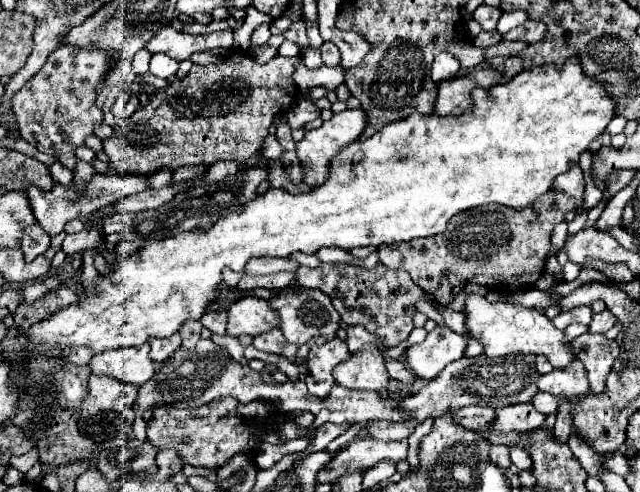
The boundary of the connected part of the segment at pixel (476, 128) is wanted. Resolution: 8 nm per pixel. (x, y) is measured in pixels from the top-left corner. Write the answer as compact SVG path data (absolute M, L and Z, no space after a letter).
M572 55L566 59L564 67L558 71L552 63L550 65L542 65L542 67L532 67L526 69L522 73L518 73L516 77L512 77L508 83L504 85L492 85L486 89L474 89L472 91L472 107L466 109L460 117L448 115L448 117L438 117L438 115L410 115L404 121L394 121L386 127L382 127L378 133L374 133L370 139L364 141L352 141L350 145L346 145L330 163L328 167L328 175L326 181L322 185L318 185L316 189L312 189L310 193L298 193L298 195L288 195L284 189L270 189L264 195L248 201L242 211L234 211L226 217L222 217L218 223L214 223L210 229L194 229L176 237L168 237L164 241L158 243L150 243L142 249L138 249L136 253L132 253L130 257L126 257L118 269L110 275L110 277L100 277L98 285L100 285L100 293L94 295L90 291L82 291L80 293L80 303L78 305L70 305L60 309L56 315L52 315L50 319L32 325L30 327L30 345L28 349L24 349L24 355L28 355L30 351L34 353L42 353L42 355L66 355L68 347L72 345L88 345L94 353L100 351L108 351L108 349L118 349L118 347L134 347L134 345L142 345L144 341L148 341L148 337L170 337L172 333L176 333L180 329L180 325L186 319L200 319L206 311L206 307L218 297L218 289L222 287L222 269L230 267L234 271L242 271L246 261L250 261L252 257L264 257L264 255L272 255L272 257L288 257L294 251L302 251L302 253L316 253L320 247L340 247L340 249L354 249L354 247L368 247L368 245L392 245L392 243L402 243L402 241L412 241L418 237L432 237L438 233L444 233L446 223L450 217L454 217L458 211L464 209L472 209L484 203L502 203L514 209L524 209L528 205L532 205L540 195L544 195L546 191L552 189L552 181L564 173L568 169L568 161L578 161L580 155L590 147L590 143L602 135L608 127L608 123L616 117L616 99L612 97L612 93L606 89L606 83L590 77L584 73L578 55Z

